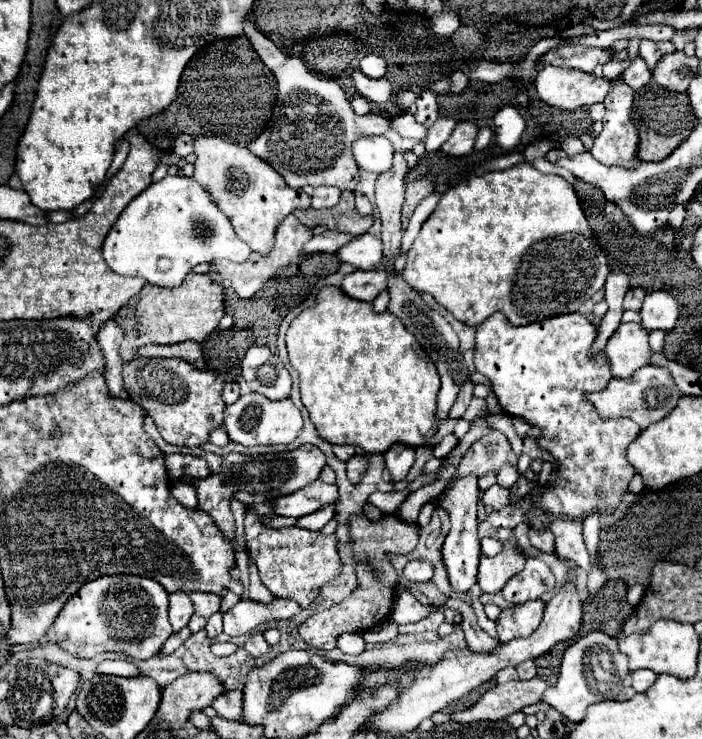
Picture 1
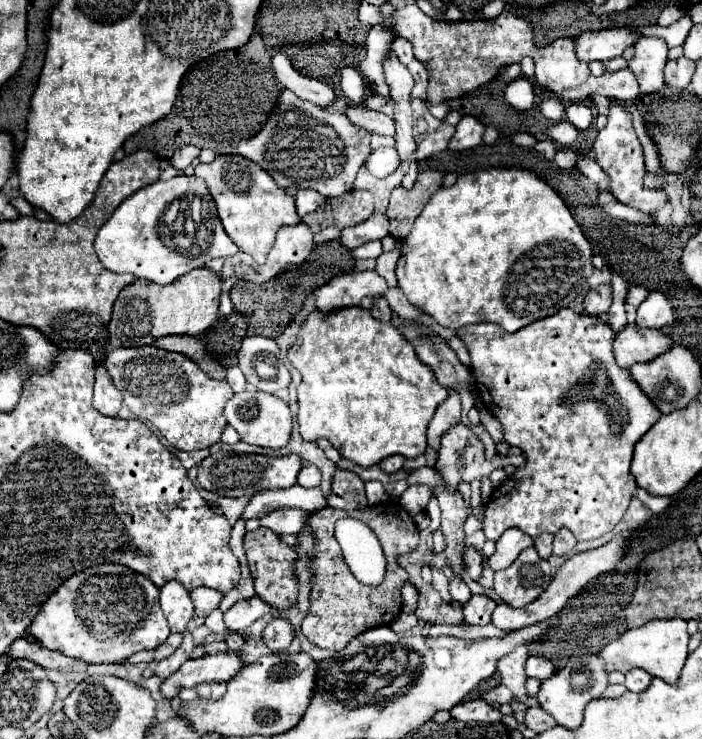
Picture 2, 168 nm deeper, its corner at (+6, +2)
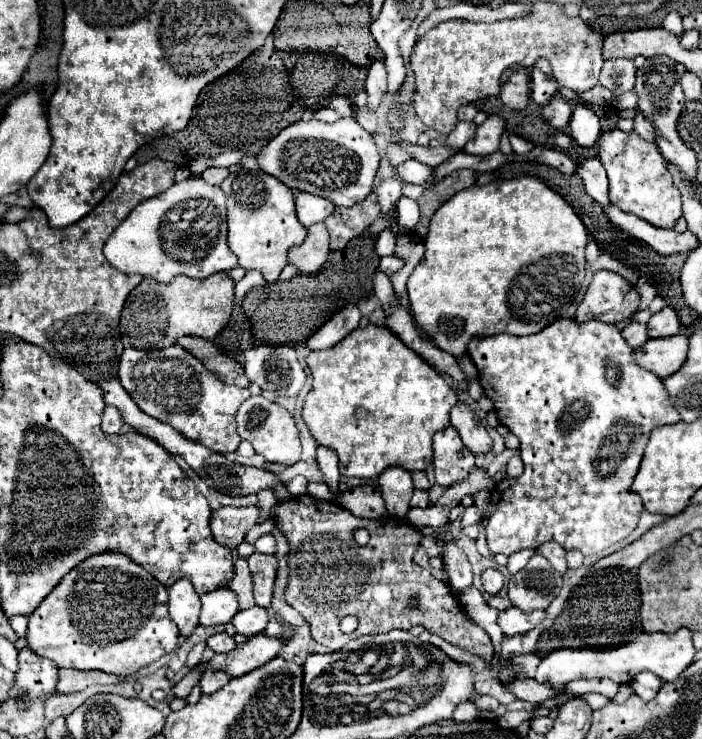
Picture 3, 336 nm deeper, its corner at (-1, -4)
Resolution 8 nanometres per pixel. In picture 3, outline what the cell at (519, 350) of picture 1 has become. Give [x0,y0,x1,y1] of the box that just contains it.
[468,320,680,556]

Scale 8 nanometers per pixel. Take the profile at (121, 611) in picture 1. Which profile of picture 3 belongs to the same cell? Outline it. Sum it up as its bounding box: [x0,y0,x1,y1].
[26,552,178,678]

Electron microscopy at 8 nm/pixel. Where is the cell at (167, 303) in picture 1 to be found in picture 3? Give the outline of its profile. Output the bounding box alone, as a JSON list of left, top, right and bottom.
[120,272,234,350]

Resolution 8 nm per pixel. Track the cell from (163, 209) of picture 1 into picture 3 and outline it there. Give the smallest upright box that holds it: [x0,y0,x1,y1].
[104,178,236,282]

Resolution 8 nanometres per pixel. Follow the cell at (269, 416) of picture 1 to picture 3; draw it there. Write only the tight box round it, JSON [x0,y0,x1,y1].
[236,396,302,466]

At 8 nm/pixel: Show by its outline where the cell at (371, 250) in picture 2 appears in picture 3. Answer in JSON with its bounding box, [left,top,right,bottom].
[376,230,396,256]

